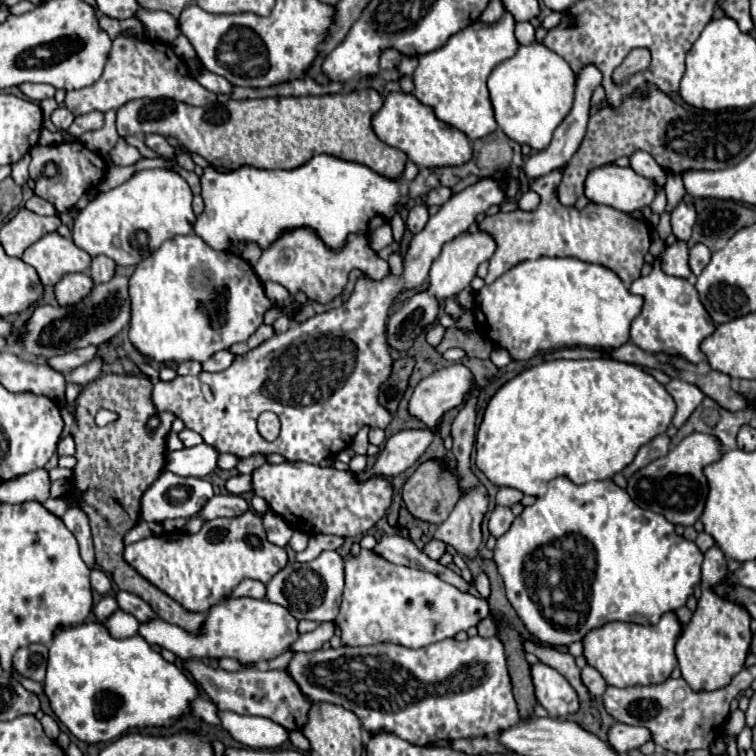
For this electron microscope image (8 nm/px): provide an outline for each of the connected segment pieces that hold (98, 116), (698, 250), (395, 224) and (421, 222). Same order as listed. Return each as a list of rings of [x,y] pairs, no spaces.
[[[86,113],[86,115],[74,117],[74,121],[72,121],[72,125],[66,129],[66,133],[78,139],[78,137],[80,137],[82,133],[86,133],[86,131],[100,129],[102,123],[104,123],[104,115],[102,115],[102,113]]]
[[[698,243],[690,249],[690,269],[694,275],[700,275],[702,269],[708,265],[708,261],[710,261],[710,251],[706,245]]]
[[[394,215],[394,217],[392,217],[392,221],[390,221],[390,227],[392,227],[392,231],[394,231],[394,241],[396,241],[396,243],[402,243],[404,233],[406,233],[402,217],[400,217],[400,215]]]
[[[416,205],[408,211],[408,219],[406,219],[406,225],[412,233],[420,233],[424,229],[424,225],[428,223],[428,209],[426,205]]]

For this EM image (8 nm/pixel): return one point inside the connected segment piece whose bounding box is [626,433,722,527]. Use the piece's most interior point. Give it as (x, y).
(674, 486)

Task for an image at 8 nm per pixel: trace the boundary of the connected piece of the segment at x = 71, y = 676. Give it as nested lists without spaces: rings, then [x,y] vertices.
[[[100,621],[68,627],[54,635],[44,679],[44,693],[50,699],[54,715],[76,739],[86,743],[110,743],[122,737],[128,729],[170,727],[180,717],[190,715],[192,701],[200,697],[198,685],[188,679],[184,669],[166,661],[158,651],[152,649],[152,645],[148,645],[148,641],[144,641],[144,637],[134,635],[128,639],[114,639]]]

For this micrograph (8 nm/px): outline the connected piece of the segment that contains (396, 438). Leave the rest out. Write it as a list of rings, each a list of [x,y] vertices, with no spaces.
[[[424,427],[422,431],[404,429],[394,433],[386,441],[382,453],[378,453],[376,465],[370,471],[358,473],[358,479],[366,479],[370,475],[384,475],[384,477],[400,475],[402,471],[406,471],[410,465],[414,465],[420,459],[420,455],[432,443],[436,433],[438,429],[428,429],[428,427]]]

